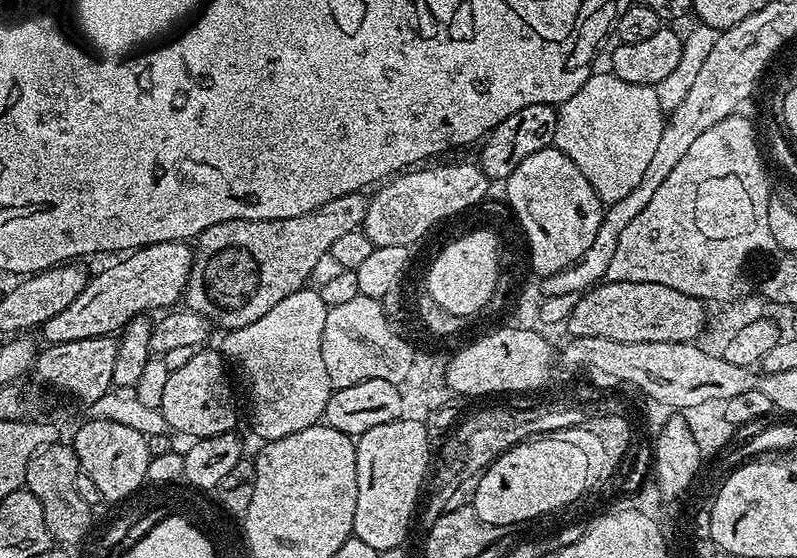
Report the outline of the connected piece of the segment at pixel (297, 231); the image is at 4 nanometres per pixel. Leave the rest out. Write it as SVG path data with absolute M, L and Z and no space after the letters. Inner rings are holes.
M364 192L342 194L310 214L281 220L227 220L210 226L194 240L190 278L183 303L202 314L217 329L231 330L258 322L282 298L290 298L309 283L320 259L331 253L334 242L363 225L369 197Z

